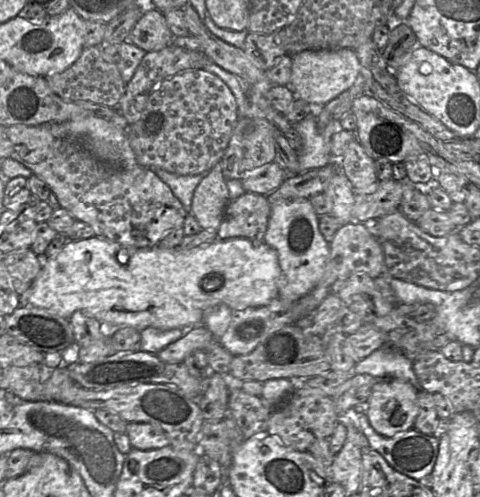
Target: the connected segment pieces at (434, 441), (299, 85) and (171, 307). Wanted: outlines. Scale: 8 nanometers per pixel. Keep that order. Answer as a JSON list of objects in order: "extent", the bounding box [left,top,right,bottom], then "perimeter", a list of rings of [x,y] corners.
[{"extent":[359,414,439,481],"perimeter":[[[359,414],[359,420],[370,447],[379,452],[393,469],[417,481],[431,475],[439,450],[438,438],[413,428],[388,438],[374,430],[367,414]]]},{"extent":[290,48,360,107],"perimeter":[[[351,48],[304,50],[292,56],[290,87],[296,98],[321,107],[347,91],[360,74],[360,63]]]},{"extent":[22,236,281,336],"perimeter":[[[97,236],[68,241],[56,258],[44,257],[41,271],[31,287],[22,295],[23,306],[43,308],[62,318],[69,319],[75,311],[82,311],[104,325],[104,331],[123,327],[143,330],[154,327],[161,330],[178,328],[182,336],[192,328],[204,325],[204,312],[218,304],[225,304],[232,310],[263,307],[279,298],[281,269],[277,251],[265,241],[235,237],[217,239],[214,243],[193,249],[151,248],[129,249],[127,264],[120,264],[117,253],[122,248],[119,243]]]}]

